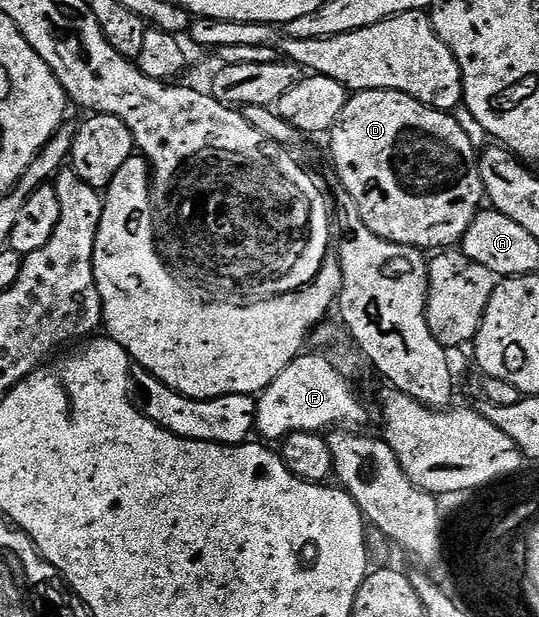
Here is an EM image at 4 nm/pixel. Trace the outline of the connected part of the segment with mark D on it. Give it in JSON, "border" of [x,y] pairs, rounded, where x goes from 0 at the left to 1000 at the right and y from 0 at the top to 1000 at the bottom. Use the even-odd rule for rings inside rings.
{"border":[[[664,147],[646,159],[635,183],[627,183],[627,196],[620,196],[614,214],[607,220],[607,225],[610,224],[609,245],[616,250],[616,271],[623,276],[623,284],[631,288],[640,313],[647,316],[644,321],[649,324],[651,334],[659,335],[670,358],[679,365],[679,371],[686,371],[686,378],[694,378],[725,394],[776,400],[788,410],[809,410],[818,404],[844,402],[859,387],[865,371],[872,371],[879,352],[889,348],[900,334],[902,318],[891,285],[887,238],[876,233],[866,209],[844,193],[846,190],[844,185],[829,180],[814,180],[803,173],[783,170],[783,164],[737,147]]]}

